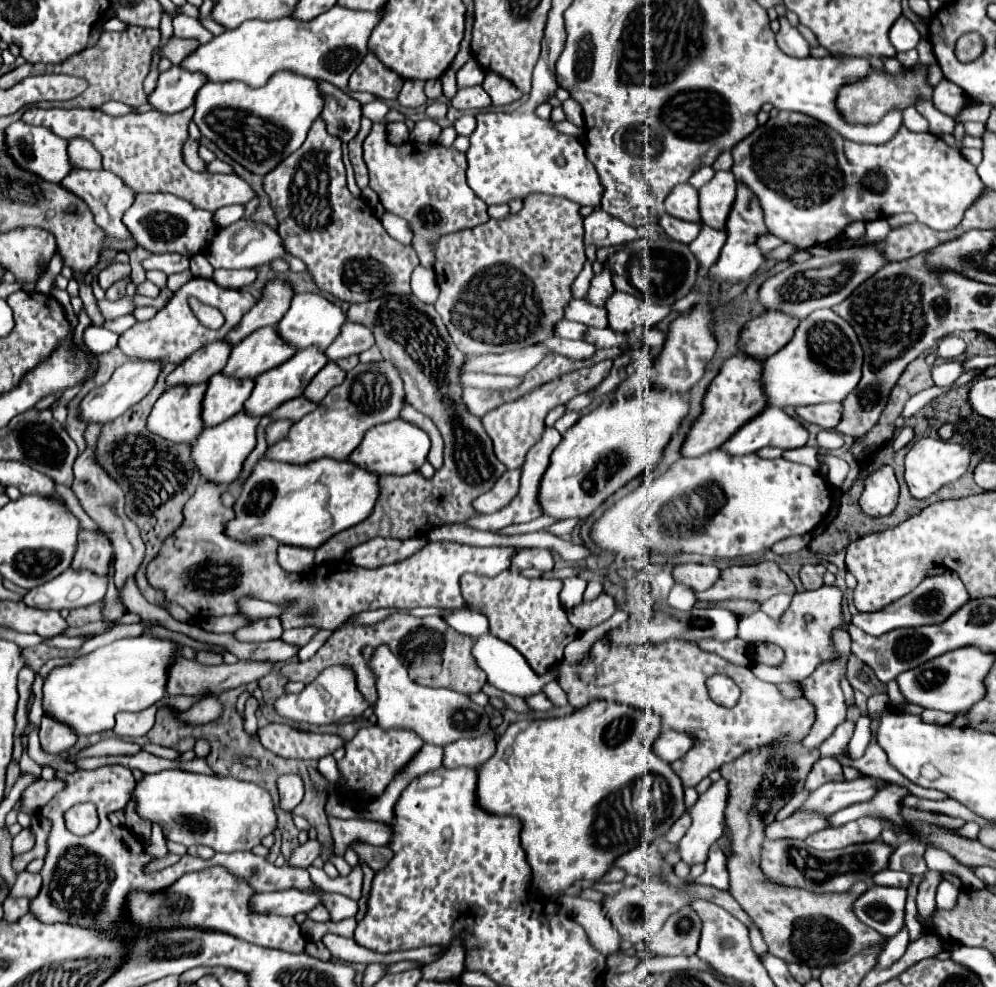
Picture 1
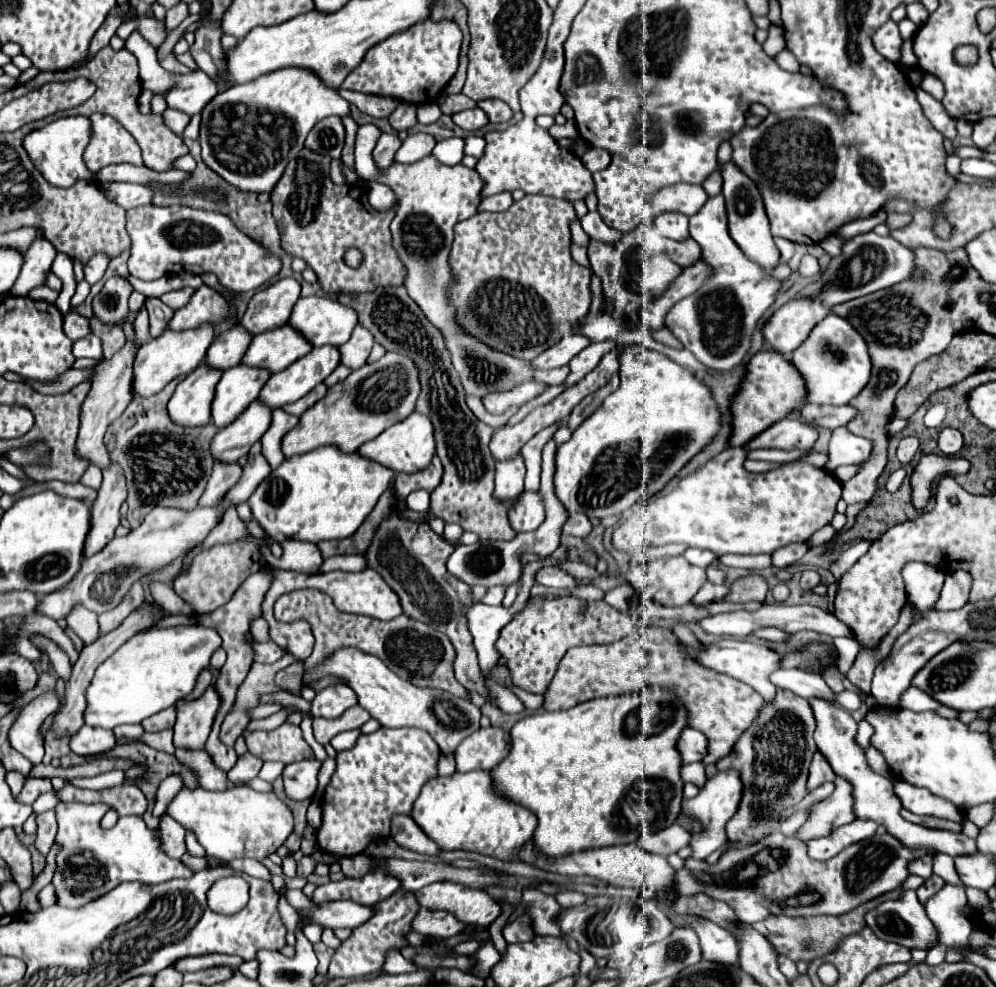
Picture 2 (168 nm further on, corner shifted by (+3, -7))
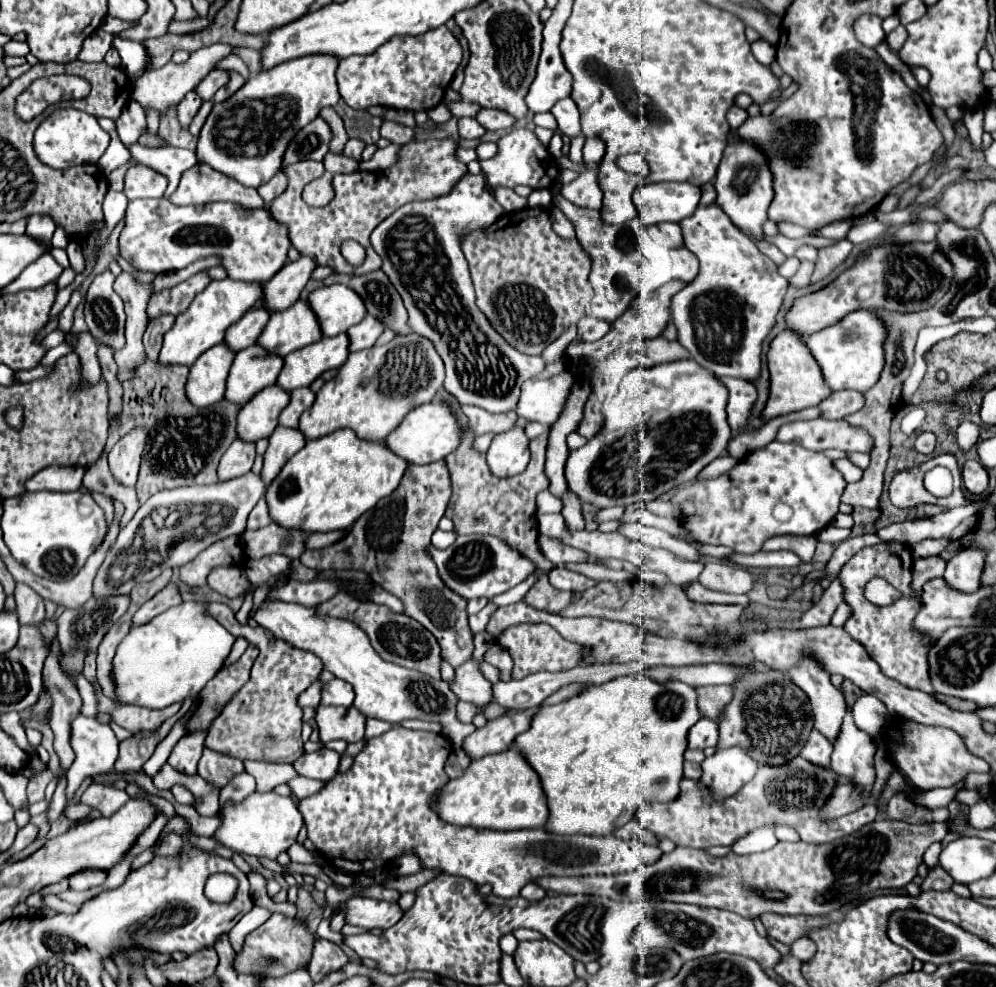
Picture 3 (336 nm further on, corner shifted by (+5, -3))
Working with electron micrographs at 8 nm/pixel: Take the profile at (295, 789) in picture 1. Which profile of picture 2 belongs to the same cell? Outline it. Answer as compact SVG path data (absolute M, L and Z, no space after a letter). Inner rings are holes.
M302 761L294 765L286 765L282 779L284 779L284 791L292 801L304 801L310 799L316 793L316 775L320 769L320 761Z

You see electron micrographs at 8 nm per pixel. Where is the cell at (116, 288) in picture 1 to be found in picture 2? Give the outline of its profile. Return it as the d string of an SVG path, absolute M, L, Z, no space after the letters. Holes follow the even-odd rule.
M130 311L128 317L122 323L104 323L96 315L90 319L92 333L98 335L102 339L102 343L104 343L104 357L106 359L110 359L112 353L116 353L116 351L122 349L122 345L124 345L124 331L122 331L122 327L124 327L124 323L133 321L137 314L138 312L136 311Z

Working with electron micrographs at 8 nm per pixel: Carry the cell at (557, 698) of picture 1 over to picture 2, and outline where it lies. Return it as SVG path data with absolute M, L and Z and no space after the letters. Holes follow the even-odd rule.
M514 687L514 693L524 701L524 705L526 705L526 709L530 711L538 711L538 709L542 709L542 705L544 705L544 695L530 695L528 691L522 691L522 689L518 689L518 687Z

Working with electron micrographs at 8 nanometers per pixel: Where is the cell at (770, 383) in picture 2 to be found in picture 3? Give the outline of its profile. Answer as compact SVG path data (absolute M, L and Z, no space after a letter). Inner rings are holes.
M786 329L772 339L768 365L770 365L770 375L772 375L772 389L770 389L770 399L766 403L766 409L764 409L766 419L818 405L832 393L824 381L818 361L812 357L810 349L806 347L804 337L792 329Z

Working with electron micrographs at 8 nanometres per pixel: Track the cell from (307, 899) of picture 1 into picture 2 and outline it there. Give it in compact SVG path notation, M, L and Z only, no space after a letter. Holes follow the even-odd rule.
M300 889L286 891L288 903L310 923L318 923L322 927L348 927L354 929L370 919L372 909L366 905L358 905L354 901L330 901L330 903L314 903L312 897L304 895Z

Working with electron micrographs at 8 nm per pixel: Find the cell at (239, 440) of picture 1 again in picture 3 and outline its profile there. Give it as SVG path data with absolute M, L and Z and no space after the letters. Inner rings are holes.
M278 385L264 387L256 393L238 415L238 437L258 441L268 437L278 425L278 415L290 403L290 393Z

